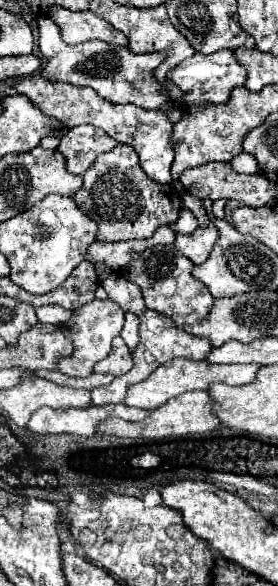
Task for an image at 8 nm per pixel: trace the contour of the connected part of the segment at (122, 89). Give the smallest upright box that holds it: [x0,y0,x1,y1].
[38,16,166,110]

